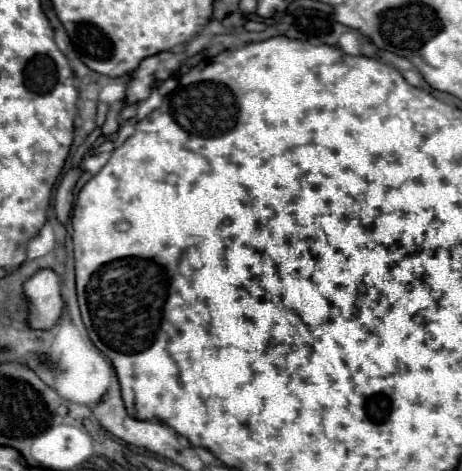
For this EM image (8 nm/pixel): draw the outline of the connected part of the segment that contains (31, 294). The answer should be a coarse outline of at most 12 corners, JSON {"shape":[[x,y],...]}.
{"shape":[[42,268],[22,284],[26,322],[50,330],[64,308],[60,276]]}

